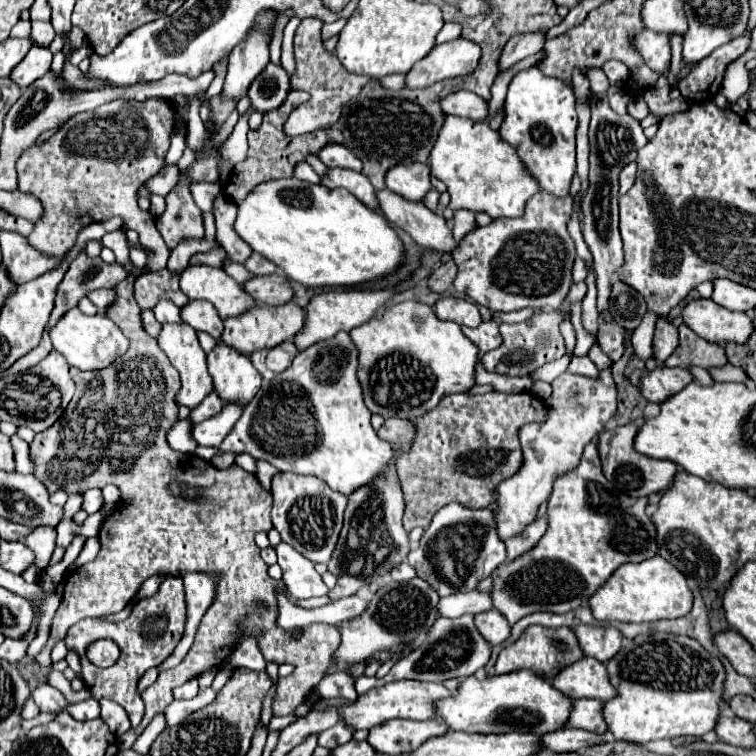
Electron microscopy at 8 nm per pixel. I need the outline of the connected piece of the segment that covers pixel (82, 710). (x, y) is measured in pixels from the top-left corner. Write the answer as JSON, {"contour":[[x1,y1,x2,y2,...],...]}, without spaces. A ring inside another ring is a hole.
{"contour":[[90,698,90,700,84,700,84,702,78,702,78,704,72,704,66,708,76,720,94,720,100,716,100,704,98,700]]}

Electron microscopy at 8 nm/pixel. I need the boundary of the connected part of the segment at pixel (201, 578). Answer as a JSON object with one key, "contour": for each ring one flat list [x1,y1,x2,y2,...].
{"contour":[[192,572,192,574,186,574,183,577,187,604,184,638,180,640,180,644,176,646,172,656,158,666,158,670,168,670,168,668,178,666,184,660,184,656,188,654,188,650,194,642,198,624,200,624,202,616,206,614,206,610,212,606,214,598,216,598,218,578,220,578,220,574,206,574,206,572]]}

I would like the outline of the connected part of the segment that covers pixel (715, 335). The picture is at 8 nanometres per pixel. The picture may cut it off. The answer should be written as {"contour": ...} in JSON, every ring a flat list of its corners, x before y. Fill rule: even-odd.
{"contour":[[694,300,682,312,684,324,710,344,742,344,754,332,754,322,744,312,730,312,714,300]]}

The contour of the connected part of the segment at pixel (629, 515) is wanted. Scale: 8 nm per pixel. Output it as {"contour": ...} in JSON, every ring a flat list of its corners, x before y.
{"contour":[[592,440,584,448,580,466,554,482,554,490,548,500,548,530,542,536,542,540,528,554,522,554,518,560,502,564,498,566,498,570,494,570,492,574,494,608,500,610,510,624,542,610,554,614,566,614,582,606,600,586,604,586,604,582,612,576,612,572,618,566,626,562,642,562,648,560,650,556,656,556,658,554,656,530,652,518,646,514,646,504,648,504,646,498,630,498,628,494,622,494,606,480,606,476,602,474,596,440]]}

